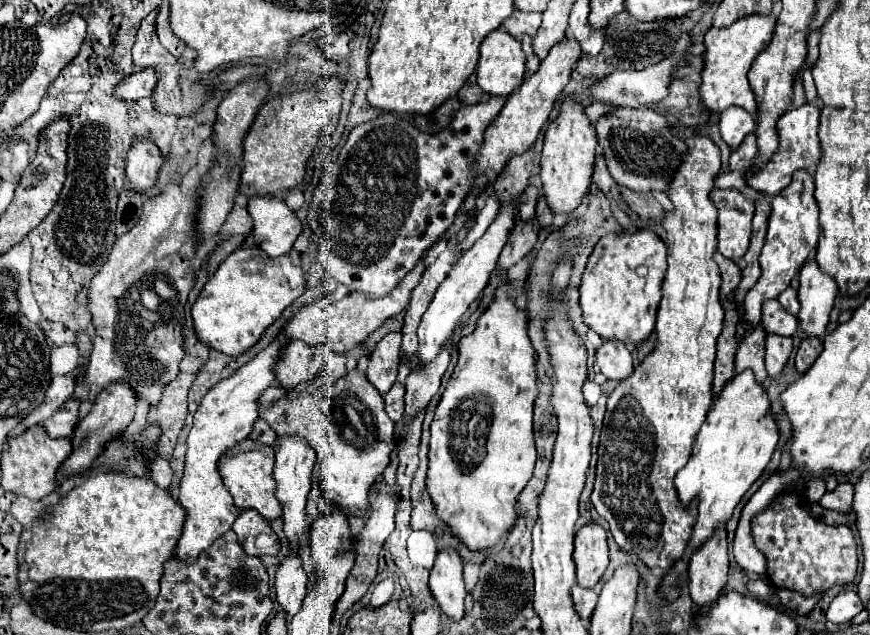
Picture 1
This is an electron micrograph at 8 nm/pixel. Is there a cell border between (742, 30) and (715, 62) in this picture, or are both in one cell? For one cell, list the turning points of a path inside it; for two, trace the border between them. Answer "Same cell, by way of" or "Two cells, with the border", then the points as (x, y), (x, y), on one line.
Same cell, by way of (735, 50)

